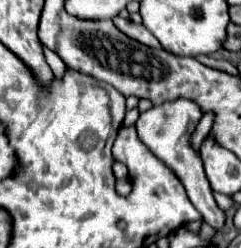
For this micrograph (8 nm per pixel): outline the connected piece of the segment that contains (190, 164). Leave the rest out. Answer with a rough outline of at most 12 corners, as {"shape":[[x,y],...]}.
{"shape":[[191,99],[143,111],[139,141],[179,177],[205,223],[219,229],[201,155],[203,111]]}

